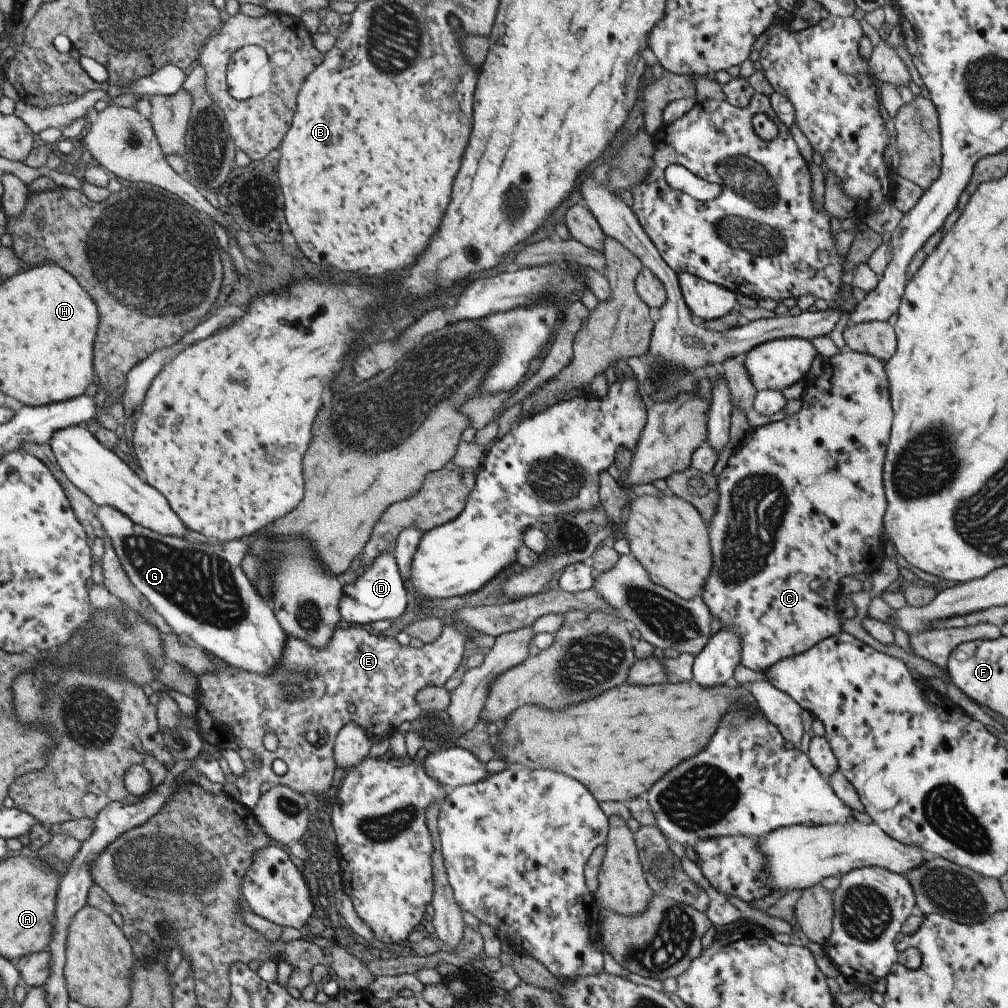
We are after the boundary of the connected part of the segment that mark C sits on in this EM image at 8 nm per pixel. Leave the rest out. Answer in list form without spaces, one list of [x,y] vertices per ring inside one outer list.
[[[843,350],[838,355],[832,356],[830,359],[825,359],[825,367],[824,372],[820,374],[818,377],[810,376],[806,381],[807,389],[804,393],[802,409],[798,410],[796,414],[792,414],[792,416],[787,416],[780,422],[772,422],[760,427],[756,427],[752,429],[745,440],[745,442],[740,446],[740,449],[737,450],[736,453],[733,454],[732,457],[728,460],[728,464],[726,464],[726,468],[720,472],[718,478],[718,489],[717,489],[717,508],[709,523],[707,524],[707,532],[709,537],[709,544],[711,549],[711,568],[706,578],[703,594],[701,598],[703,602],[706,604],[708,611],[712,617],[718,618],[720,621],[721,629],[725,629],[726,631],[731,631],[734,635],[739,637],[741,641],[741,656],[740,663],[744,665],[744,667],[748,669],[752,669],[753,671],[768,671],[774,664],[777,664],[780,660],[788,659],[794,656],[799,656],[804,652],[807,652],[810,648],[816,647],[816,644],[822,642],[822,640],[826,640],[830,636],[835,636],[841,632],[841,608],[840,608],[840,598],[842,596],[842,591],[840,587],[840,582],[847,576],[851,574],[868,574],[870,572],[875,572],[882,565],[885,557],[885,544],[886,540],[883,538],[885,535],[884,529],[884,516],[887,510],[887,499],[885,496],[884,486],[883,486],[883,465],[885,462],[885,455],[887,452],[887,447],[890,441],[891,436],[891,425],[893,424],[893,407],[891,402],[890,395],[890,382],[887,376],[887,371],[885,370],[885,363],[880,361],[878,358],[871,356],[867,353],[858,353],[851,350]]]

